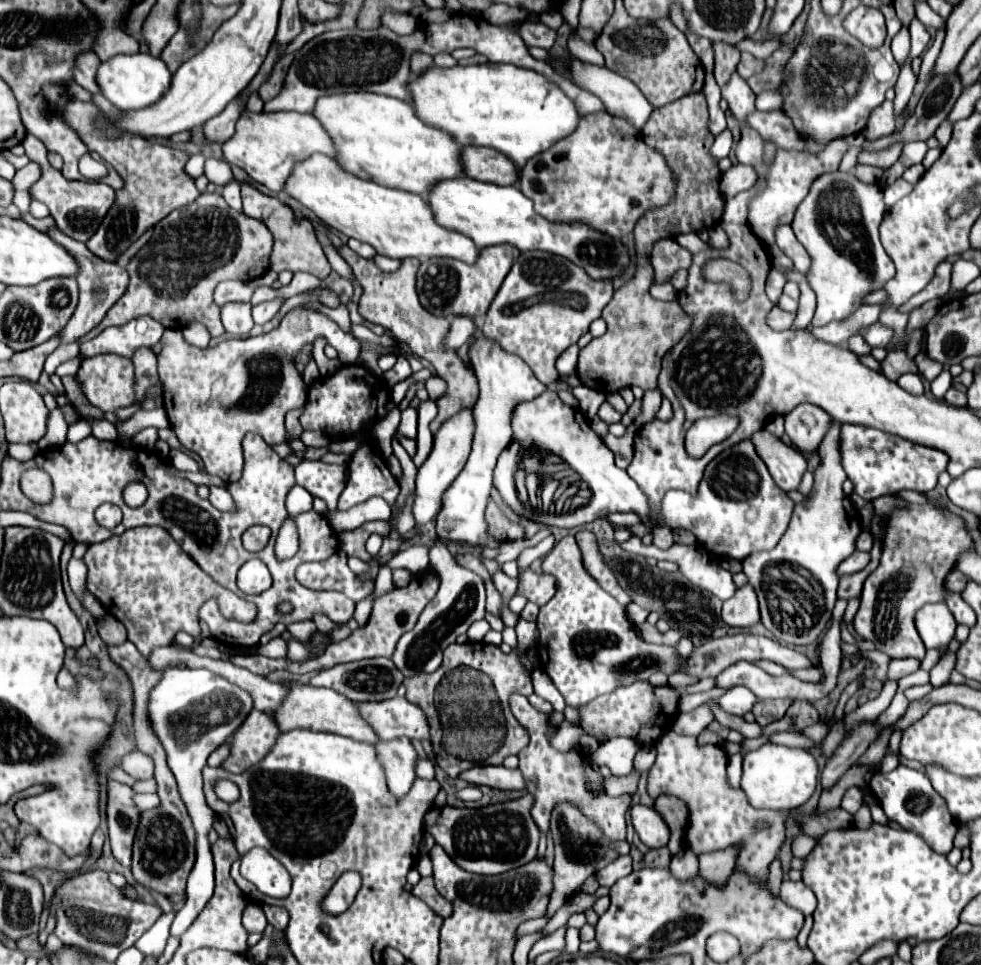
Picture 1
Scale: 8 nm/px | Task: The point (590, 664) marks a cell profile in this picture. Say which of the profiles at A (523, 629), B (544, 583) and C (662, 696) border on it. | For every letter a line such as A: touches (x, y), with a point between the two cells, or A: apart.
A: touches (537, 634)
B: touches (555, 589)
C: touches (611, 691)

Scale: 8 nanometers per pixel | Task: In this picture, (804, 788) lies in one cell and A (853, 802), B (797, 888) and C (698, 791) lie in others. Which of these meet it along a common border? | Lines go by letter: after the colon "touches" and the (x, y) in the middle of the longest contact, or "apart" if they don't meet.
A: apart
B: apart
C: touches (754, 806)

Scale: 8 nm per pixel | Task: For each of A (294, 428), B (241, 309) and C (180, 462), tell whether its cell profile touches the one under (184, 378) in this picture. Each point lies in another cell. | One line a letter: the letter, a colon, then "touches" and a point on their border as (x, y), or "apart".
A: touches (284, 420)
B: touches (240, 336)
C: touches (190, 452)

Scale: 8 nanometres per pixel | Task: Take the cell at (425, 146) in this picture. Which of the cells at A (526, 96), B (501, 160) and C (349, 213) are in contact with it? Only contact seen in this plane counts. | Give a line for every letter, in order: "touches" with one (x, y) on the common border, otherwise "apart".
A: touches (434, 126)
B: touches (461, 160)
C: touches (375, 181)

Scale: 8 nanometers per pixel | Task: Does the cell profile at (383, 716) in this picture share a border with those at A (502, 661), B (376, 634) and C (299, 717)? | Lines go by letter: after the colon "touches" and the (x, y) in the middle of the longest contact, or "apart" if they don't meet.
A: touches (423, 712)
B: apart
C: touches (366, 721)

